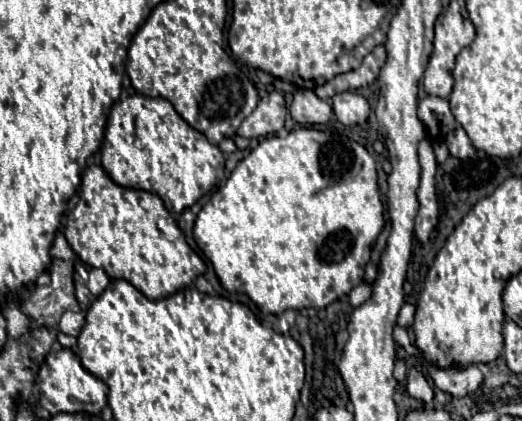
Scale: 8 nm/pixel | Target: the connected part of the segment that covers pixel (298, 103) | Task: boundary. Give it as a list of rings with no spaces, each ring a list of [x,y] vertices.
[[[298,90],[290,104],[290,116],[298,124],[326,124],[332,118],[332,106],[312,90]]]

